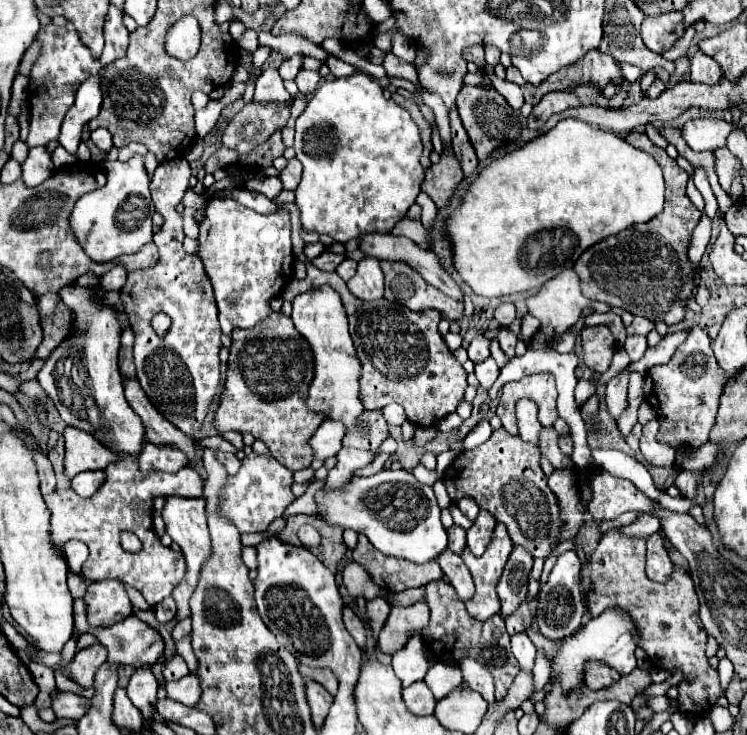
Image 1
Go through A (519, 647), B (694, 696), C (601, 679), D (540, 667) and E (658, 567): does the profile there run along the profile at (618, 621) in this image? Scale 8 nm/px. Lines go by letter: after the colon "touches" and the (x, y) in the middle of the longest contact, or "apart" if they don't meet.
A: touches (531, 640)
B: touches (626, 617)
C: touches (602, 663)
D: touches (549, 660)
E: apart

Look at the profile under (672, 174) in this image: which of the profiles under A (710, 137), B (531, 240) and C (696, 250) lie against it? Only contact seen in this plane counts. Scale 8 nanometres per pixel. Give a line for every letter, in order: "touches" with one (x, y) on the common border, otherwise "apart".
A: apart
B: touches (640, 222)
C: touches (690, 242)

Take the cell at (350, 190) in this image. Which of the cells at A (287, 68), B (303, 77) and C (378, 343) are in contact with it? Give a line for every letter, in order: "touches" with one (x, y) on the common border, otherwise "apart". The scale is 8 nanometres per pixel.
A: apart
B: touches (316, 88)
C: touches (299, 214)

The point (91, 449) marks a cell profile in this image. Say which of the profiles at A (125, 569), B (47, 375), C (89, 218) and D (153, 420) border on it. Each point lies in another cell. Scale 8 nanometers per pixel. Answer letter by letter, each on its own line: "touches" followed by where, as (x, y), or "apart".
A: touches (111, 462)
B: touches (96, 438)
C: apart
D: apart

